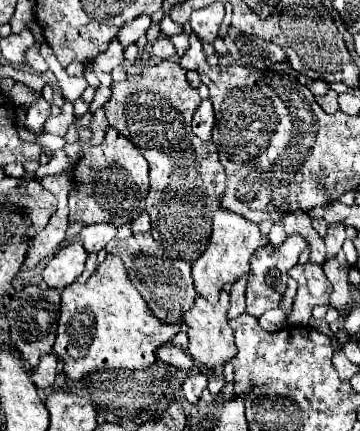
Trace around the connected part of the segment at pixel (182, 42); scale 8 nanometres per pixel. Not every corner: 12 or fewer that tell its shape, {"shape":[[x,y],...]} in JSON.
{"shape":[[189,23],[182,34],[170,37],[177,55],[182,56],[189,48],[192,32]]}

